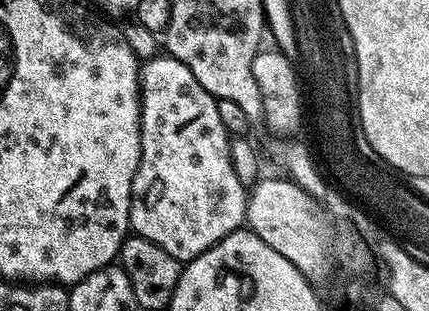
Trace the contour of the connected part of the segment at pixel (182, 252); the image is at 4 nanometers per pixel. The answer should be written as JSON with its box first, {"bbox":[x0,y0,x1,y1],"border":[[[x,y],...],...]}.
{"bbox":[129,56,247,264],"border":[[[162,56],[162,58],[151,59],[146,66],[144,63],[143,70],[145,75],[142,79],[141,163],[133,181],[133,203],[129,206],[129,224],[136,237],[151,240],[151,244],[159,244],[159,248],[163,248],[163,252],[171,252],[171,256],[175,256],[178,262],[184,264],[190,262],[192,258],[198,258],[203,252],[207,252],[216,242],[223,240],[231,232],[242,229],[243,223],[246,221],[247,187],[241,183],[233,167],[231,135],[223,128],[223,120],[219,120],[218,99],[207,93],[203,84],[199,84],[199,80],[195,80],[195,76],[191,76],[191,68],[187,68],[179,60]]]}

